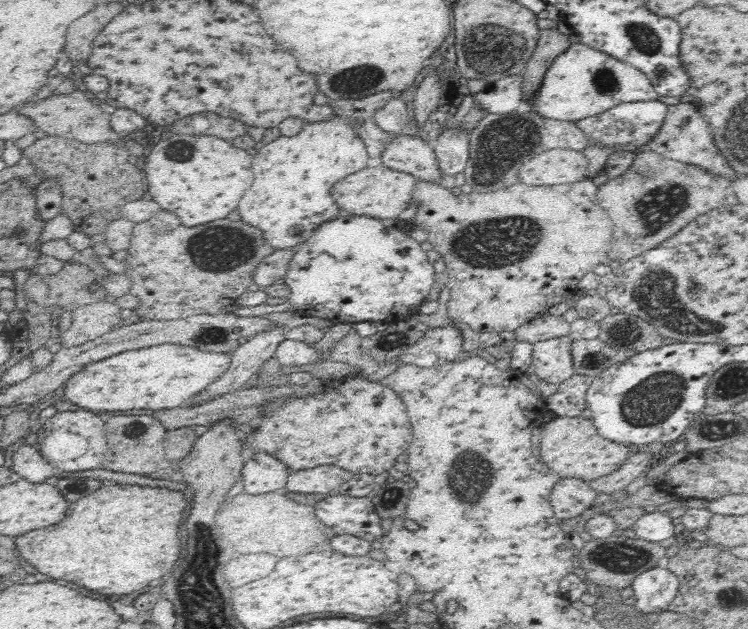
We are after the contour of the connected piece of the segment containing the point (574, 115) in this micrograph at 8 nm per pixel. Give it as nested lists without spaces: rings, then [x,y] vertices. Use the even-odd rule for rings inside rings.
[[[572,43],[547,68],[543,81],[527,102],[532,112],[550,120],[578,122],[627,102],[659,99],[670,105],[681,103],[680,97],[660,96],[651,80],[638,68],[598,51],[584,43]]]

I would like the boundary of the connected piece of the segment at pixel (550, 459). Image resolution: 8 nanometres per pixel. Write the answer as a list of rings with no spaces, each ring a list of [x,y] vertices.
[[[587,415],[558,418],[546,424],[540,440],[540,458],[560,478],[578,478],[591,481],[619,470],[629,458],[632,449],[598,436],[597,429]]]

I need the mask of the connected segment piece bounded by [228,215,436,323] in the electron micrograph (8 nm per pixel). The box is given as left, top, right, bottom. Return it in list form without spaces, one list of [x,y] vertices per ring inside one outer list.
[[[348,216],[346,220],[332,220],[332,222],[326,222],[326,224],[322,224],[318,230],[315,230],[312,233],[312,236],[306,242],[302,242],[302,244],[298,244],[294,248],[293,257],[290,259],[287,273],[284,276],[285,283],[290,287],[290,294],[288,296],[288,300],[285,304],[280,306],[268,306],[268,305],[257,305],[254,307],[236,307],[233,311],[229,312],[229,315],[234,315],[237,317],[250,317],[250,316],[260,316],[263,314],[270,314],[272,312],[298,312],[300,314],[313,314],[318,317],[323,318],[332,318],[337,322],[366,322],[366,320],[384,320],[384,322],[395,322],[398,319],[405,319],[411,313],[416,310],[416,306],[420,306],[426,299],[426,296],[430,294],[430,290],[434,285],[434,280],[436,278],[436,272],[434,271],[434,267],[430,262],[428,262],[428,254],[426,254],[426,250],[422,250],[420,248],[420,242],[414,242],[406,232],[402,232],[393,226],[386,226],[382,220],[378,220],[377,218],[371,216]]]

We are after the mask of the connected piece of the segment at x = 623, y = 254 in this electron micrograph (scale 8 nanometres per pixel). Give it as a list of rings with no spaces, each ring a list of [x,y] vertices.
[[[649,149],[636,154],[626,172],[608,184],[591,189],[595,201],[614,222],[612,250],[608,256],[616,262],[628,262],[630,258],[656,248],[698,216],[726,204],[732,181],[720,173],[665,157]]]

